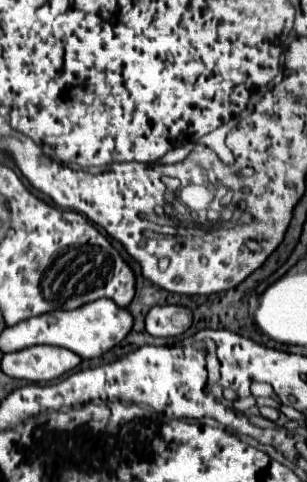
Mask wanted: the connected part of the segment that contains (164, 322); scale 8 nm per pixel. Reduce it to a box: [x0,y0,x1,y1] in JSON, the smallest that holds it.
[146,306,192,338]

